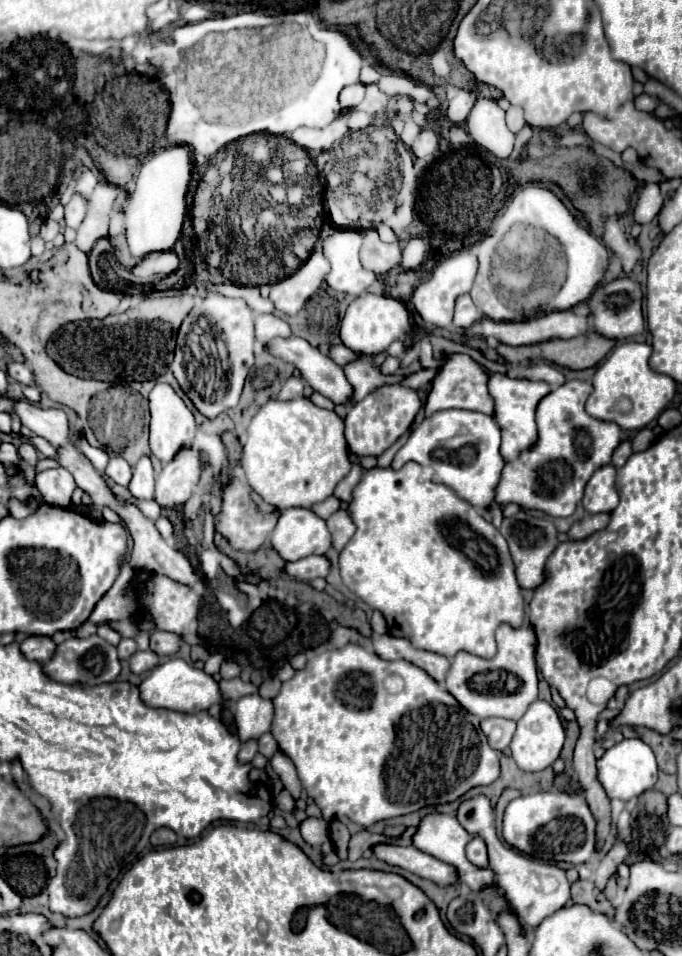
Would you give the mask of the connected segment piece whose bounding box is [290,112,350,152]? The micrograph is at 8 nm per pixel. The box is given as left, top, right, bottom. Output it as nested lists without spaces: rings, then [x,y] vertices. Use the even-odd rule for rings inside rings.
[[[350,112],[346,114],[340,114],[332,124],[328,124],[326,128],[298,128],[292,132],[292,140],[306,148],[308,152],[312,150],[330,150],[350,128],[348,128],[348,116]]]

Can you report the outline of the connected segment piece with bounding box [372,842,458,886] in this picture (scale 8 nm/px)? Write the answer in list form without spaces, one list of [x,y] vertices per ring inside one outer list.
[[[374,844],[372,852],[376,854],[376,858],[394,864],[394,866],[402,866],[404,870],[410,870],[422,878],[430,878],[436,884],[452,884],[458,880],[456,870],[440,860],[436,860],[430,854],[420,852],[414,846],[398,846],[398,844]]]

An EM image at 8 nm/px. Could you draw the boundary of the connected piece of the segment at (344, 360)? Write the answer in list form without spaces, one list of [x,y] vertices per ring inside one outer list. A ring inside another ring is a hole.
[[[334,344],[334,346],[330,346],[330,354],[328,354],[336,364],[340,364],[340,366],[344,366],[344,364],[348,364],[348,362],[352,362],[358,354],[356,352],[352,352],[350,348],[346,348],[344,344]]]

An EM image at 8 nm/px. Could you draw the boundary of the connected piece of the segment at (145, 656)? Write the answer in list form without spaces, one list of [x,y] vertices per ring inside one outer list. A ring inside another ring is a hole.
[[[138,650],[132,658],[130,658],[130,670],[136,672],[136,674],[142,674],[142,672],[148,672],[152,670],[156,664],[158,664],[160,656],[152,650]]]

